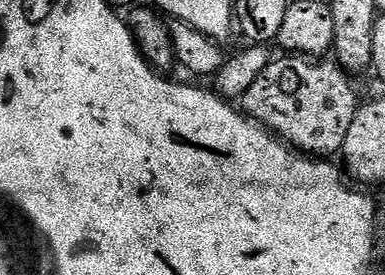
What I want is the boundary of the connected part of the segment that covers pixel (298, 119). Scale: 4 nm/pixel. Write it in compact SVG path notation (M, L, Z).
M294 54L282 58L272 59L270 66L261 70L257 82L245 90L242 111L300 154L338 157L345 146L353 114L357 114L361 103L351 81L354 79L331 58L318 60Z

